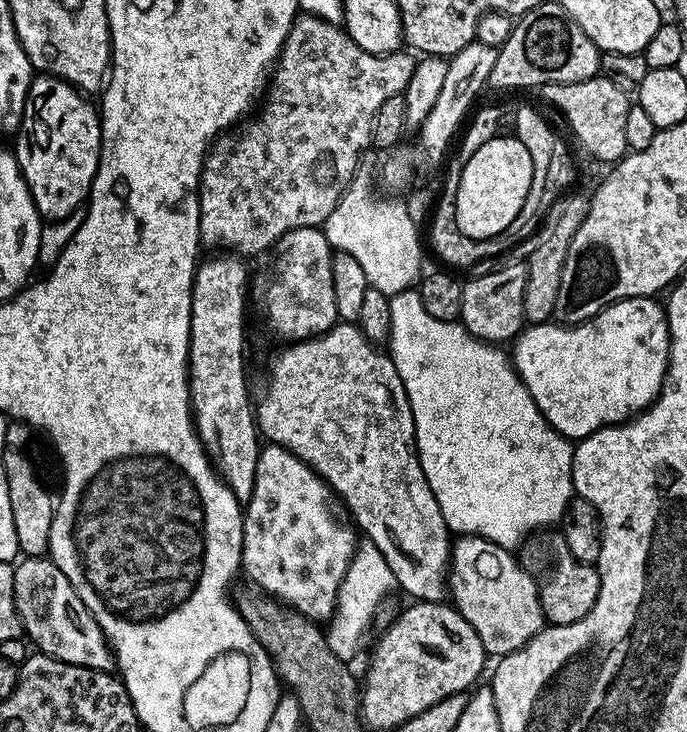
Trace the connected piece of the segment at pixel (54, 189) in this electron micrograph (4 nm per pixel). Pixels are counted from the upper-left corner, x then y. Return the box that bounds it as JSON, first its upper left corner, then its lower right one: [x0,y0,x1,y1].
[14,74,100,221]

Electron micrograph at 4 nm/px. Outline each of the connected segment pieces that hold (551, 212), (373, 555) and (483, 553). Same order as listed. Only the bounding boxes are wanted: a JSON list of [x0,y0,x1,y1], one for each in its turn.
[[524,195,589,326],[326,538,398,662],[448,535,546,657]]

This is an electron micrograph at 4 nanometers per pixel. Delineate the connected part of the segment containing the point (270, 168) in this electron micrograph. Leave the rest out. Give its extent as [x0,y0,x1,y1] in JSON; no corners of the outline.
[198,15,417,258]

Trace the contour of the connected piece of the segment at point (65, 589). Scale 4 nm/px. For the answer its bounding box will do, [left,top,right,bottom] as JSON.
[14,558,114,670]

